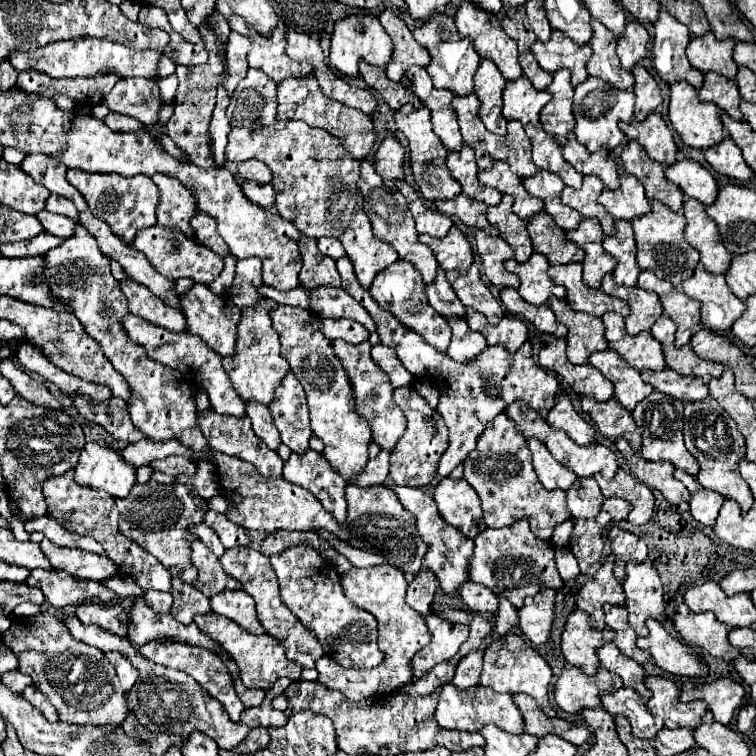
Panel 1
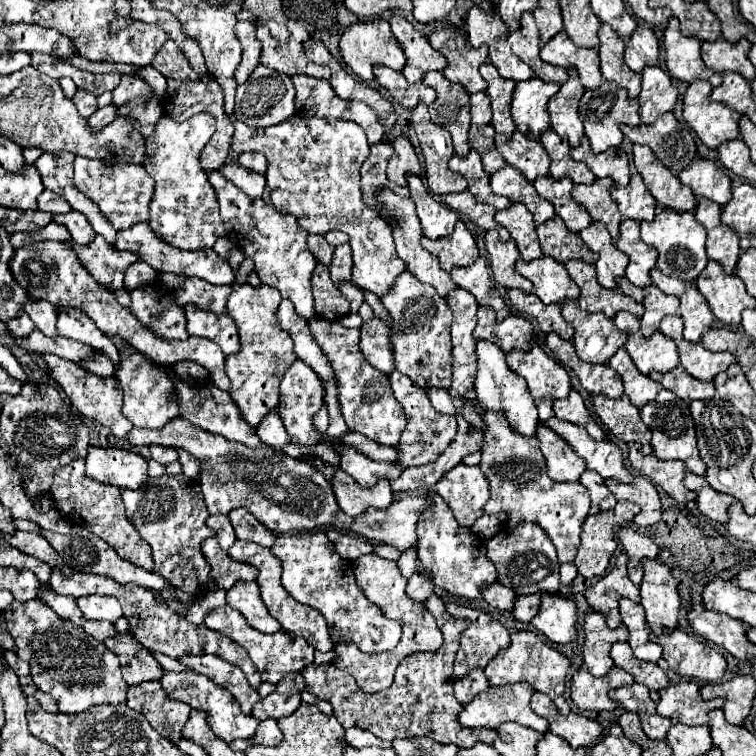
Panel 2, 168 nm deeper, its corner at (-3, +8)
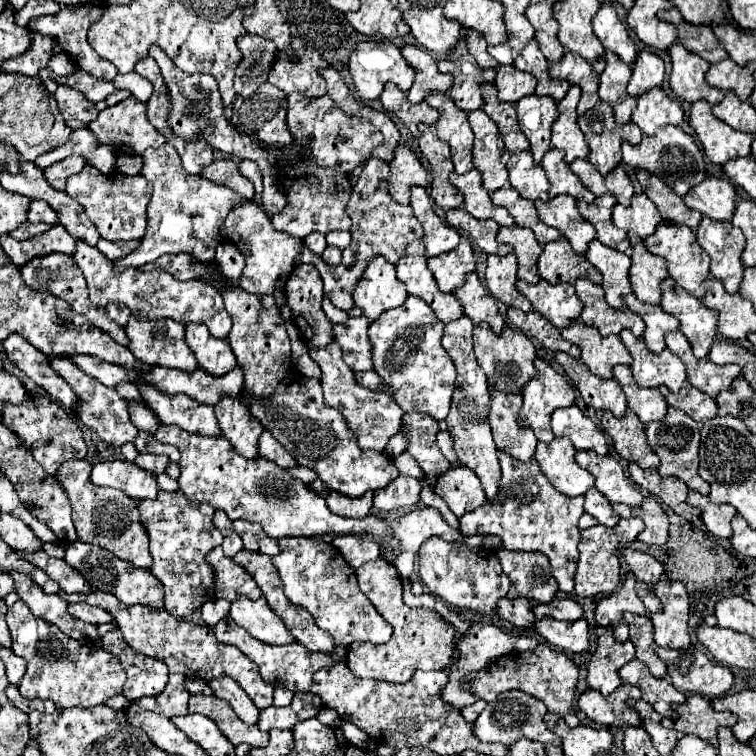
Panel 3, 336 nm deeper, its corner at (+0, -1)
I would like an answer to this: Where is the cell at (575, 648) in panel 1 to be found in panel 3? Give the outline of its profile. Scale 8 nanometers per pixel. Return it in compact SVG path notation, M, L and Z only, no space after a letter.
M606 628L598 636L598 650L594 652L590 666L588 666L588 684L592 690L598 690L602 694L612 694L620 684L622 678L618 676L618 668L622 668L626 662L634 658L634 644L612 640L612 630Z

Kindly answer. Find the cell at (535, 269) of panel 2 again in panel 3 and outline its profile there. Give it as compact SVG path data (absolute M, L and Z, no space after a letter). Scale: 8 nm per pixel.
M518 280L516 288L532 302L536 312L544 314L544 318L560 330L580 318L582 302L576 296L572 284L548 284L546 280L540 280L538 284L528 284Z

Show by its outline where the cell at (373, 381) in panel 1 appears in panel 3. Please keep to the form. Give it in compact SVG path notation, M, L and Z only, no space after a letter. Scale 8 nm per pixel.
M332 342L326 348L312 348L310 356L312 356L312 360L318 362L318 366L322 370L320 382L322 382L326 404L336 408L346 418L350 430L356 434L358 444L364 452L366 450L382 452L384 446L388 444L388 440L400 430L404 410L400 406L396 406L396 402L388 394L376 394L376 392L366 390L356 384L354 372L342 360L342 350L340 350L338 342Z

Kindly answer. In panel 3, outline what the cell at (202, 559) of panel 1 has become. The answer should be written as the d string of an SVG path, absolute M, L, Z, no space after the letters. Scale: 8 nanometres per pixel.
M222 546L210 550L206 562L216 568L216 598L226 598L234 602L238 596L248 596L252 600L262 596L262 590L258 588L254 578L232 558L224 556Z

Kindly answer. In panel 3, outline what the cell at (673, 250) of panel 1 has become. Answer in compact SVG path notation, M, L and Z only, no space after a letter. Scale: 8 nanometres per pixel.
M662 222L656 232L652 236L648 236L644 240L646 248L662 258L666 258L668 262L668 270L670 276L694 298L704 298L706 294L706 278L710 272L710 256L706 256L704 250L700 250L700 246L696 244L696 236L688 226L676 226L670 222Z

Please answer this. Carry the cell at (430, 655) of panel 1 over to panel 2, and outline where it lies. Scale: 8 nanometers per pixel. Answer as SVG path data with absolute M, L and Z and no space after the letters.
M431 595L425 601L425 607L437 619L437 625L443 633L443 645L433 653L415 653L407 655L397 667L393 685L379 693L361 691L349 673L337 669L331 663L325 665L309 665L301 671L307 691L317 699L323 699L333 705L333 715L341 721L343 729L359 727L371 731L375 737L385 741L395 739L413 739L413 737L429 737L441 743L453 743L457 747L473 747L477 741L493 743L497 737L495 729L469 729L459 725L457 715L461 711L461 703L453 697L453 661L459 649L459 637L469 627L467 619L457 619L445 611L443 601L437 595Z

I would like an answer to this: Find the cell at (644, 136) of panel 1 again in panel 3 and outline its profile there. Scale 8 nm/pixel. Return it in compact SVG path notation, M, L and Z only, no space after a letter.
M666 126L666 128L658 130L654 136L644 136L638 146L624 142L622 154L624 154L622 156L624 164L628 164L634 170L642 168L642 170L648 170L650 174L656 174L662 182L666 182L666 186L670 186L680 196L686 196L690 188L698 186L706 178L704 156L700 152L700 148L696 146L694 138L690 134L686 134L682 128Z

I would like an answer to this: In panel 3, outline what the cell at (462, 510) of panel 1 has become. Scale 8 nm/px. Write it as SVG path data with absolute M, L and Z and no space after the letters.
M454 466L444 476L438 478L434 486L436 494L442 496L450 510L460 518L464 512L476 510L486 502L480 478L466 466Z

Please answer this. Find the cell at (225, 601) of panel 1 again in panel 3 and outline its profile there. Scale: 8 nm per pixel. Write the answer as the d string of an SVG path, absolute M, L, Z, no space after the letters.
M242 596L232 604L232 610L230 610L230 618L238 626L248 630L254 638L266 644L292 644L294 636L288 634L284 622L276 616L278 614L270 610L264 596L258 600L250 600Z

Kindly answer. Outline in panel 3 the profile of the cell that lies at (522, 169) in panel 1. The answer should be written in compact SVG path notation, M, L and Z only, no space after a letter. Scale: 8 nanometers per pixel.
M504 152L502 156L508 174L510 174L510 186L528 200L546 200L548 198L548 178L542 166L536 166L530 158L530 152Z

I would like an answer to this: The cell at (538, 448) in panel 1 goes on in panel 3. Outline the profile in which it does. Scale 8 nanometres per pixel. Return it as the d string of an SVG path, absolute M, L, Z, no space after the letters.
M554 438L550 444L538 442L534 460L556 490L566 496L584 496L594 486L594 476L580 468L574 456L576 448L568 438Z

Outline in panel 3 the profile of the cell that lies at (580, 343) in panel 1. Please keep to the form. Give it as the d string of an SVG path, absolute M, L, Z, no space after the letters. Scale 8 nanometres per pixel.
M576 320L572 326L562 330L562 338L580 346L580 360L594 372L598 378L612 378L612 368L616 364L630 364L632 356L622 344L620 336L602 336L592 326Z

